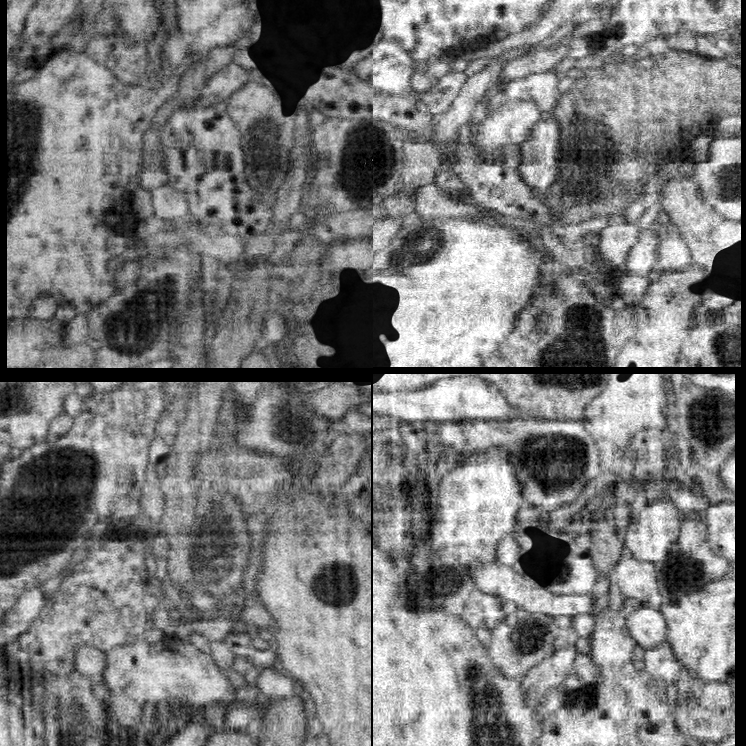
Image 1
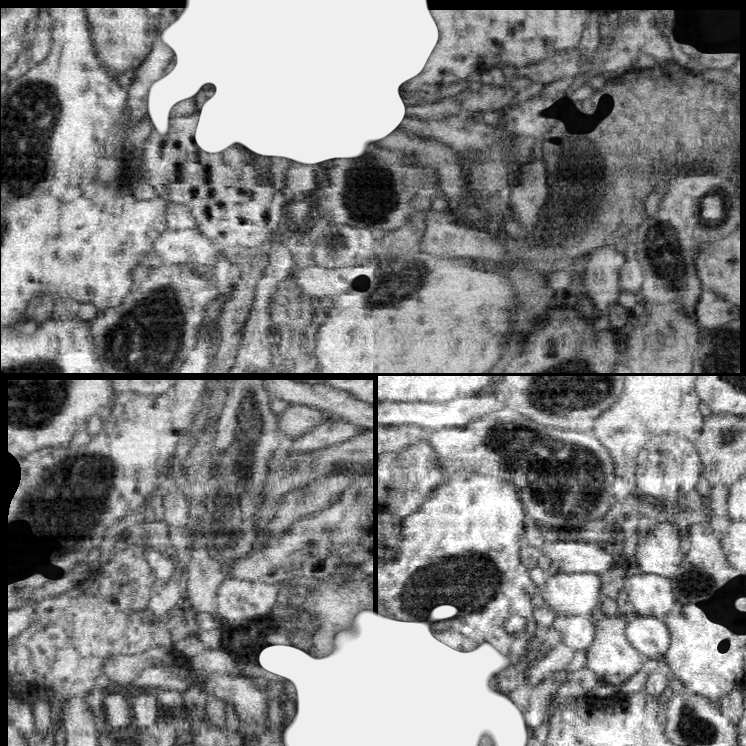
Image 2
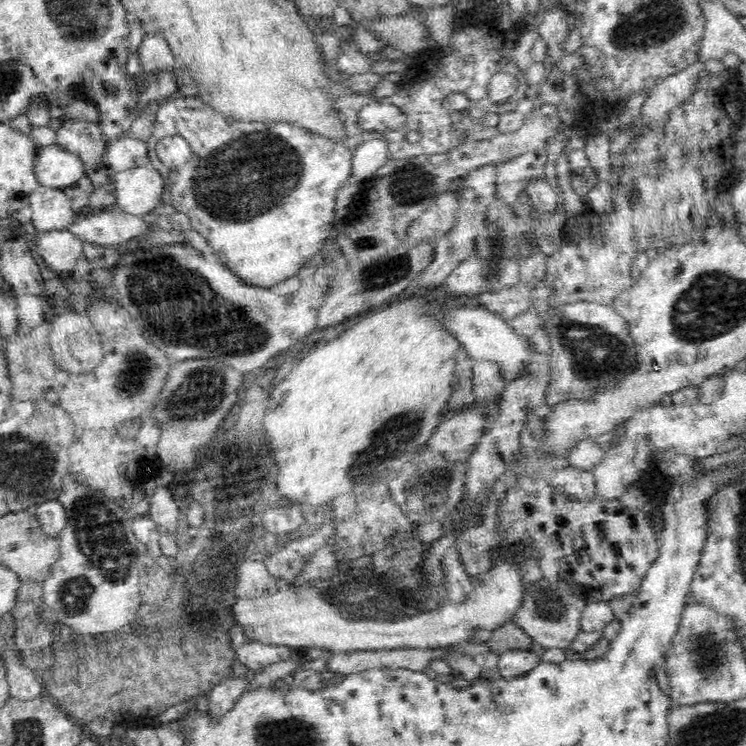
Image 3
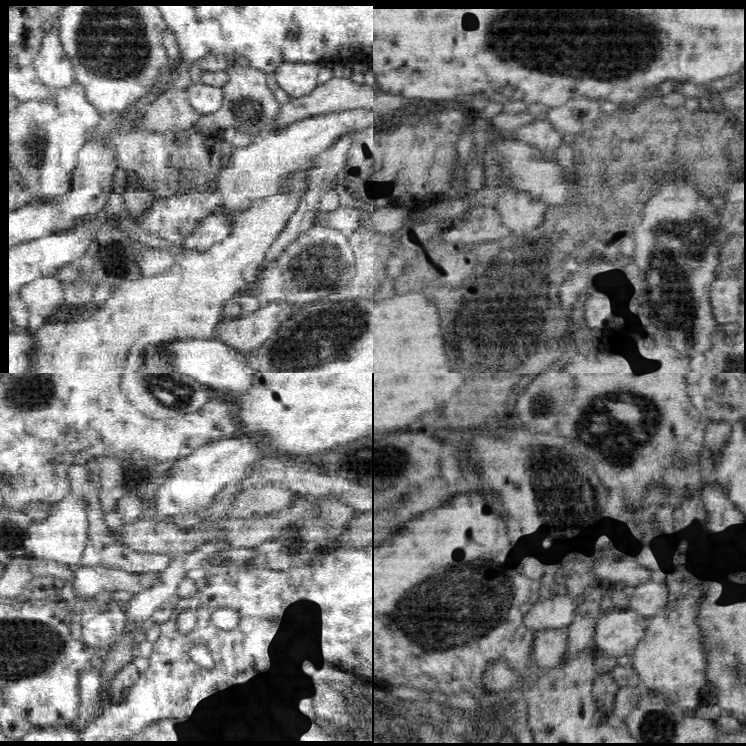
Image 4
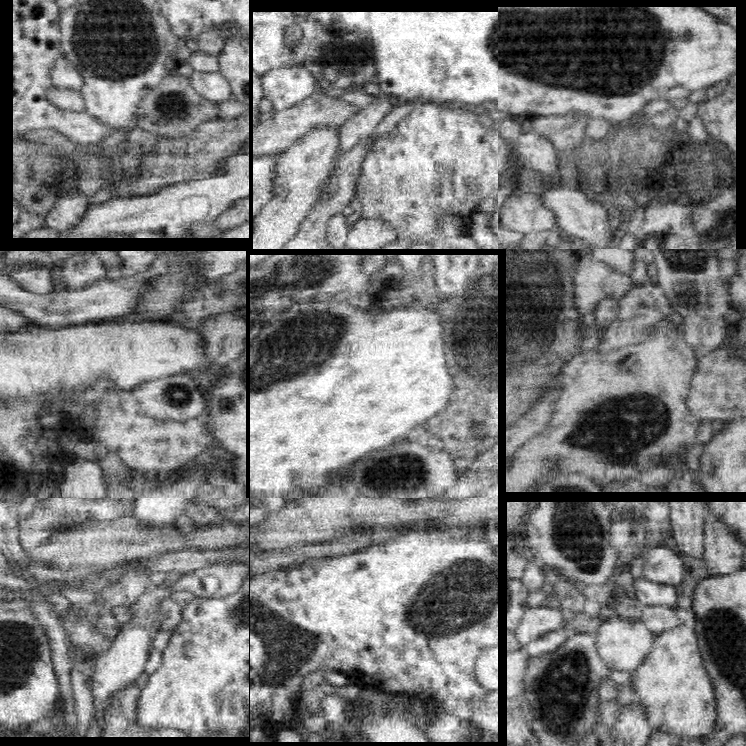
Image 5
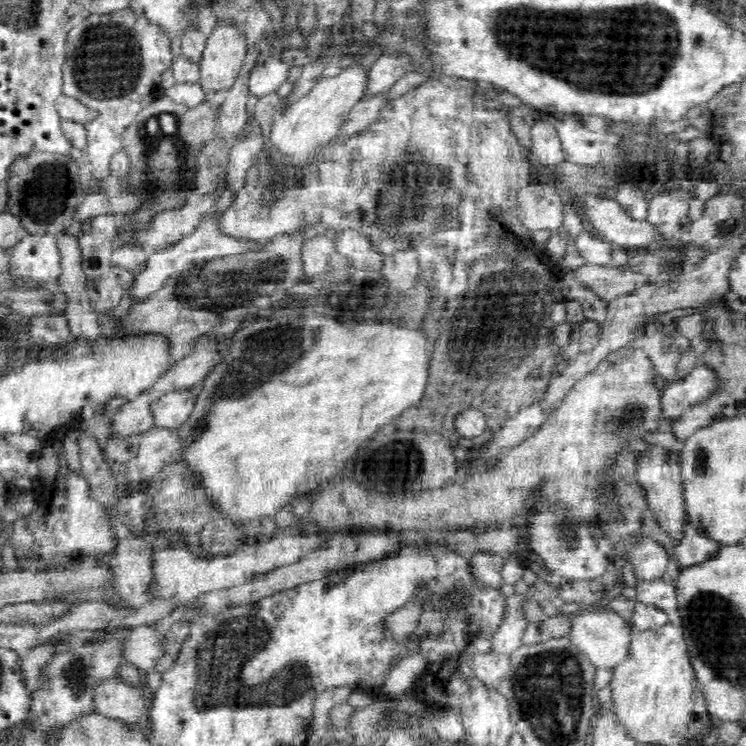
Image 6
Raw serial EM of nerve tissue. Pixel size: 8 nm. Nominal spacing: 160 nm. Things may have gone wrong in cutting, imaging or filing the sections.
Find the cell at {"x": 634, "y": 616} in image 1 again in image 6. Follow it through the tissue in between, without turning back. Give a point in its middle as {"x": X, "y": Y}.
{"x": 605, "y": 637}

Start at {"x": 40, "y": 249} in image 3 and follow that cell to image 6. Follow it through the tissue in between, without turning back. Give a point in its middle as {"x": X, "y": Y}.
{"x": 650, "y": 559}

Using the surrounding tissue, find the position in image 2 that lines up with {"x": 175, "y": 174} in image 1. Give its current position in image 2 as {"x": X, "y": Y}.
{"x": 173, "y": 182}

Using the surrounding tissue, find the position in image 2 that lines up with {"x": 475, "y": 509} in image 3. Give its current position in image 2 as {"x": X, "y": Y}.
{"x": 292, "y": 225}

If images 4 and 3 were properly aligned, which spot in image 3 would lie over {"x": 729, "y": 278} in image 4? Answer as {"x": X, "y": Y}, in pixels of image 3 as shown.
{"x": 44, "y": 547}

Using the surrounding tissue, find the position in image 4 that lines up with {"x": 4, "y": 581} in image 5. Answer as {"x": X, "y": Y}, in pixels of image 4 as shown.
{"x": 3, "y": 583}

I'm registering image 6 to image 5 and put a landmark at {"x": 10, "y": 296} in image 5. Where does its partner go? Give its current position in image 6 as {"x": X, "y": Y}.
{"x": 25, "y": 293}

